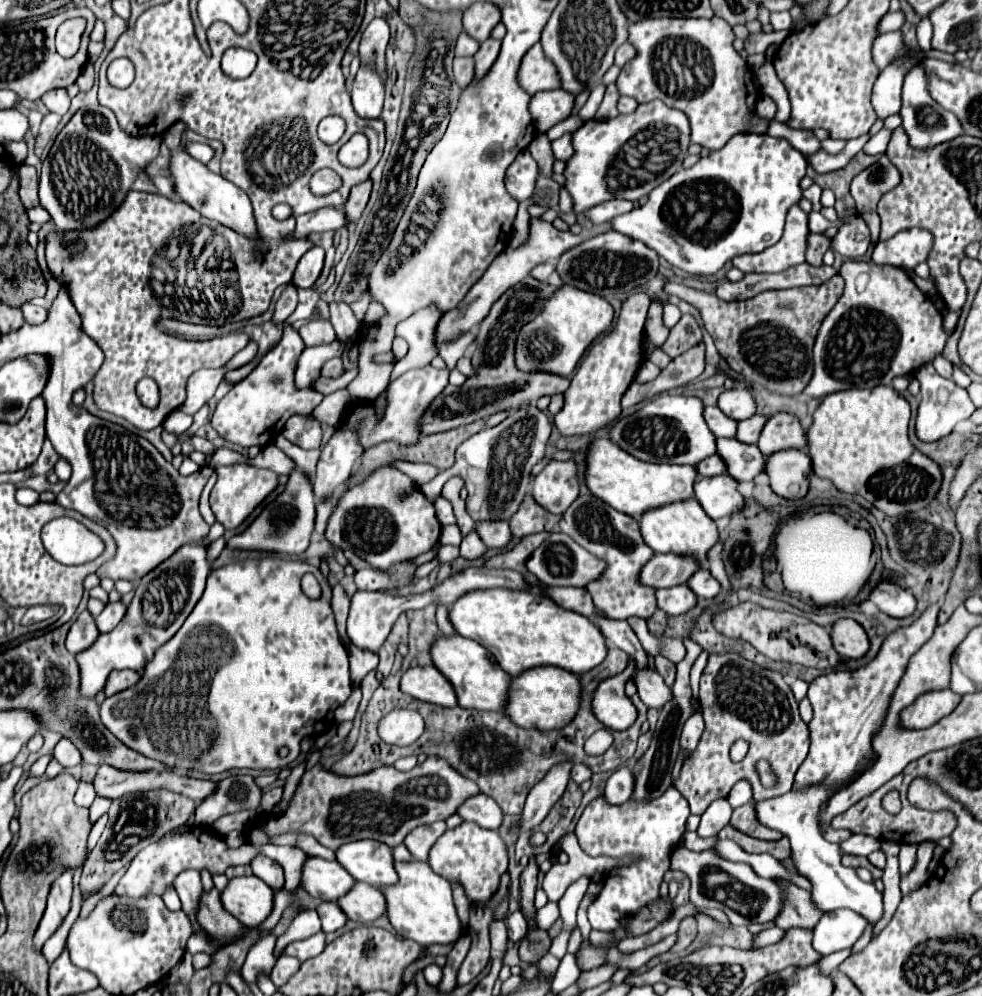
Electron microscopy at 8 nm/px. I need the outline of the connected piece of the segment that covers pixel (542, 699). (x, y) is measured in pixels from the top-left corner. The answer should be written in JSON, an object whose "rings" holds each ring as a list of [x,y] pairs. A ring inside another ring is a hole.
{"rings":[[[538,666],[522,672],[514,678],[510,688],[510,698],[504,712],[522,728],[538,728],[538,730],[554,730],[564,728],[574,720],[574,712],[578,712],[578,700],[582,696],[582,680],[580,674],[566,672],[558,666]]]}

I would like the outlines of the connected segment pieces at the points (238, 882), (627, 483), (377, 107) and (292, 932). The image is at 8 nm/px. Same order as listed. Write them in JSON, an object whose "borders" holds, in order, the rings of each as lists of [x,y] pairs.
{"borders":[[[[256,876],[232,878],[222,892],[222,906],[248,928],[258,928],[274,908],[274,890]]],[[[608,438],[594,440],[588,452],[588,472],[586,484],[594,496],[606,500],[612,508],[630,514],[634,518],[642,516],[642,512],[650,508],[662,508],[666,504],[690,500],[694,494],[694,484],[698,480],[698,472],[694,466],[678,466],[678,464],[650,464],[630,456],[626,450],[618,448]]],[[[360,68],[352,84],[352,106],[362,118],[380,118],[384,102],[384,86],[374,70]]],[[[304,910],[304,912],[300,912],[300,914],[292,920],[290,928],[278,938],[278,944],[276,944],[274,948],[275,958],[281,956],[284,946],[290,944],[292,940],[302,940],[302,938],[308,938],[308,936],[314,936],[314,934],[318,934],[320,930],[322,930],[322,928],[320,928],[320,920],[318,920],[318,914],[316,914],[314,910]]]]}

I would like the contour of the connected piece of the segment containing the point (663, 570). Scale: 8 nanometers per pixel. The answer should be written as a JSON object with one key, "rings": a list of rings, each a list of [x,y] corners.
{"rings":[[[656,554],[640,572],[642,584],[654,588],[670,588],[678,584],[686,584],[690,576],[698,570],[698,564],[692,558],[676,556],[676,554]]]}

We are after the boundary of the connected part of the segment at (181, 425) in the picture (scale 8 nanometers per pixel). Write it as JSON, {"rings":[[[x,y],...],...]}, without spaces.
{"rings":[[[180,408],[172,412],[166,420],[164,420],[164,430],[172,432],[172,434],[184,434],[192,424],[192,416],[184,414]]]}

